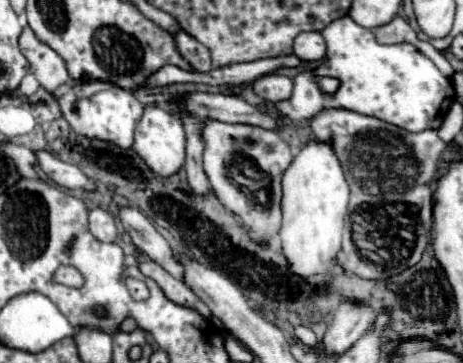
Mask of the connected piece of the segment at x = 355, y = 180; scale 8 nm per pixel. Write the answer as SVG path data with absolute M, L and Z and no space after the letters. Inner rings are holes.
M345 109L321 111L311 119L311 129L319 141L333 145L351 189L347 233L337 257L339 265L363 279L389 279L417 265L429 245L433 223L431 183L447 143L441 141L437 131L411 133Z

